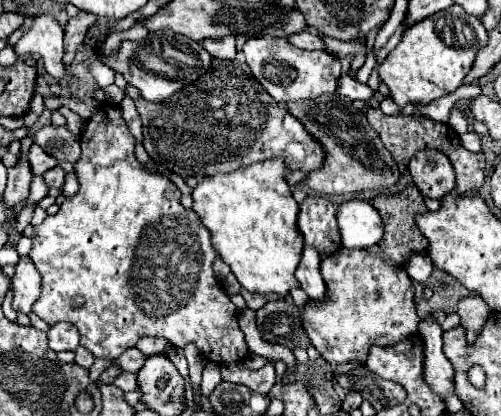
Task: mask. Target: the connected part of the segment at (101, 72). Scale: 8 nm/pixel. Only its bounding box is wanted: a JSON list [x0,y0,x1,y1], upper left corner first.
[90,56,114,86]

